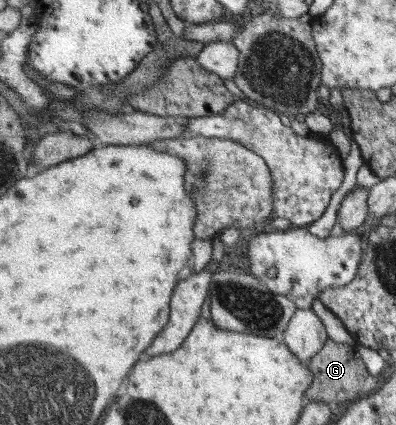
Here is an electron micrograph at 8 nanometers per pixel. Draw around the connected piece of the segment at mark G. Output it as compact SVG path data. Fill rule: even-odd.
M328 338L324 347L306 364L313 373L314 385L318 385L323 391L325 404L338 405L338 403L364 399L376 391L378 377L370 375L355 345L336 343Z

